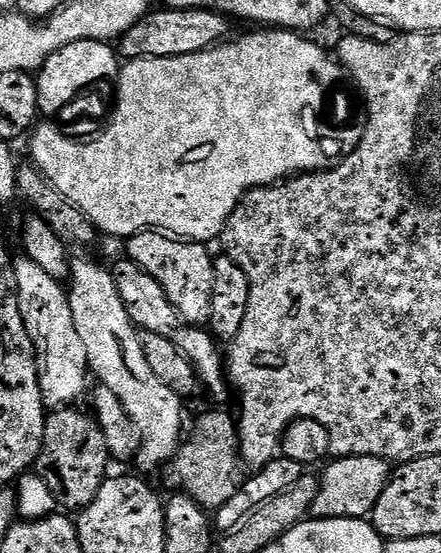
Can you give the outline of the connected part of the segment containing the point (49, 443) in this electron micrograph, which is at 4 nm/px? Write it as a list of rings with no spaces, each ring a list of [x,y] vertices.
[[[61,407],[50,412],[45,419],[41,453],[35,462],[35,476],[47,483],[47,491],[51,491],[62,510],[85,509],[99,495],[99,487],[110,472],[111,454],[101,424],[96,416],[86,413],[80,413],[77,407]]]

